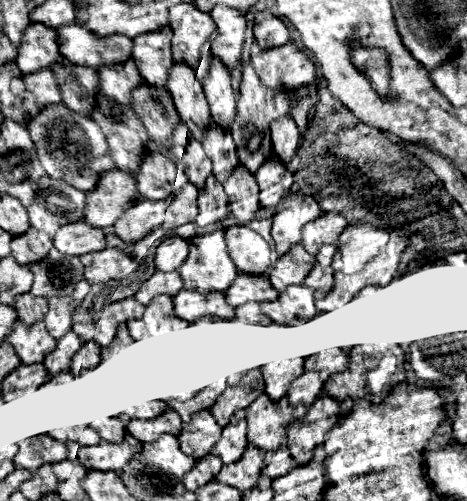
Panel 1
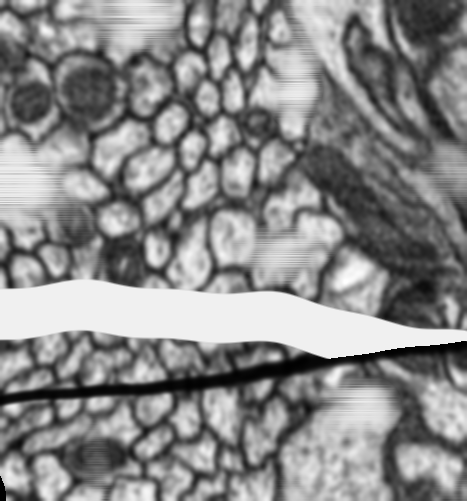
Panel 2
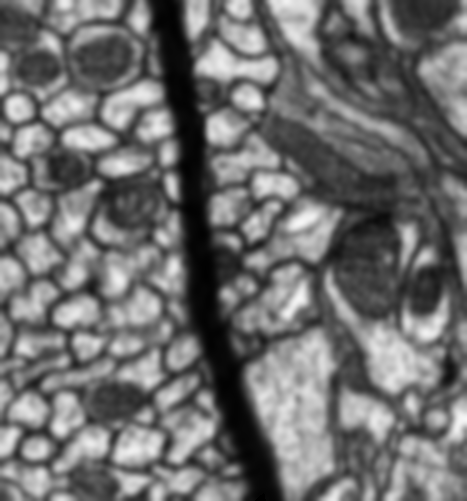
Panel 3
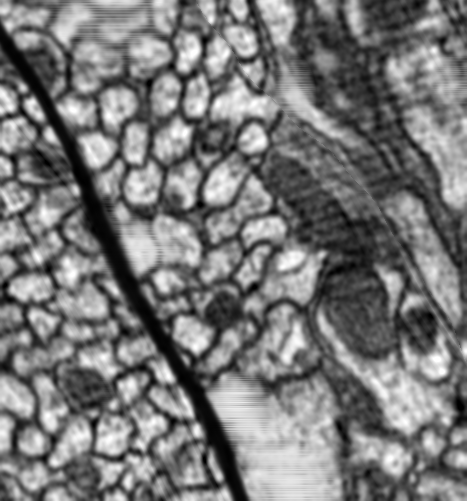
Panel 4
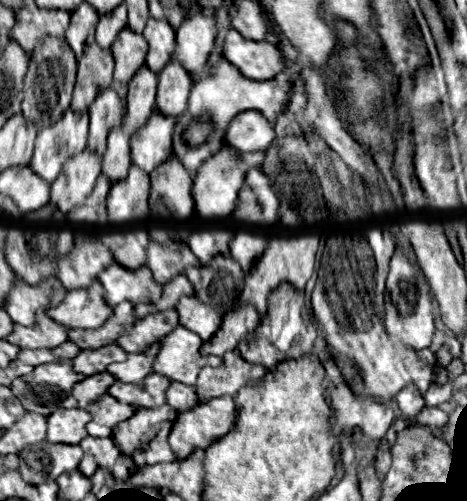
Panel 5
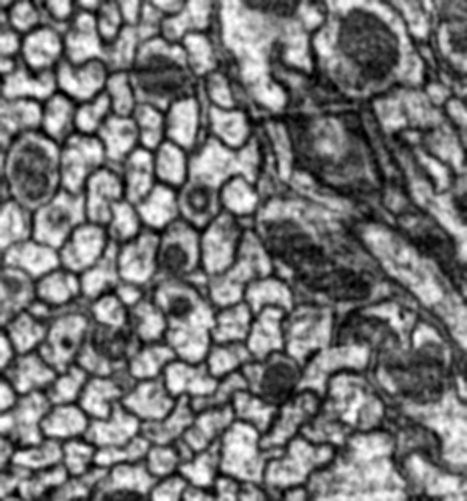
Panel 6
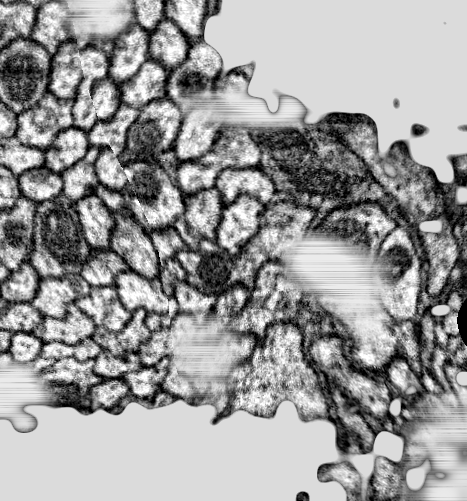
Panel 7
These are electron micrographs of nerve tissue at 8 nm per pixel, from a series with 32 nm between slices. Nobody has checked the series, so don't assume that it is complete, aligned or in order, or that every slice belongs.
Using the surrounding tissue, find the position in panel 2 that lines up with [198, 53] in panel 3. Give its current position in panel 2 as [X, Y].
[253, 85]

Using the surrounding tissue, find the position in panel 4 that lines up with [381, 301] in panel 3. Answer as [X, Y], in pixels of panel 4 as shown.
[378, 342]

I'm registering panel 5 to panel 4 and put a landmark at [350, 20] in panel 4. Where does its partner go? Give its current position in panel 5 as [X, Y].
[389, 46]

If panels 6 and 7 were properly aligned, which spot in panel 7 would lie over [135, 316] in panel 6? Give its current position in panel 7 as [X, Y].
[117, 221]

